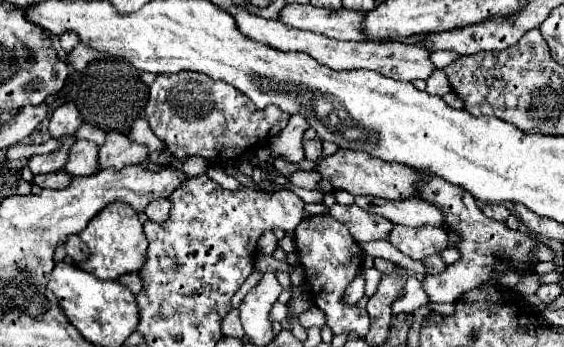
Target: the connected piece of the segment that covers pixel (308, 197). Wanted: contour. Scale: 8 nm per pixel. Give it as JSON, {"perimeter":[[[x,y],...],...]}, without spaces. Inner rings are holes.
{"perimeter":[[[289,184],[287,187],[284,186],[284,189],[288,189],[296,193],[298,197],[300,197],[305,204],[311,203],[322,203],[324,195],[318,190],[308,190],[304,188],[300,188],[294,184]]]}

